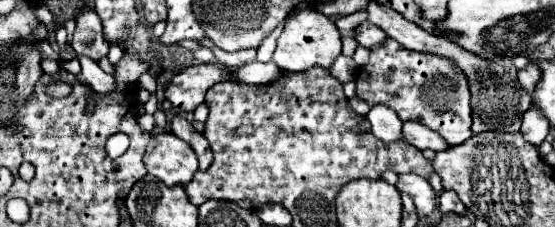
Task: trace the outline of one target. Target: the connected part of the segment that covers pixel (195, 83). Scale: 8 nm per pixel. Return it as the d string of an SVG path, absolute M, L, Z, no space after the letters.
M217 64L189 66L171 78L171 82L165 86L165 98L175 108L193 112L205 100L205 92L221 80L233 80L227 68Z

